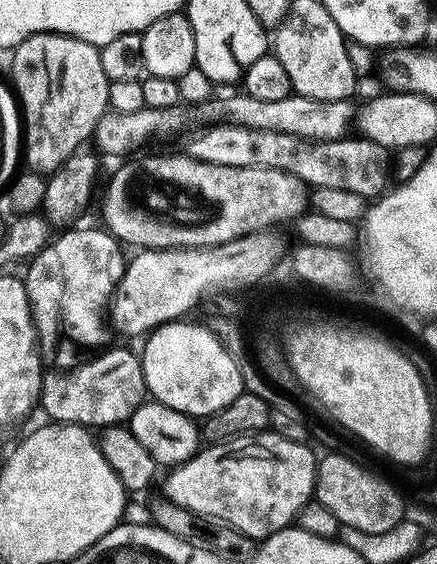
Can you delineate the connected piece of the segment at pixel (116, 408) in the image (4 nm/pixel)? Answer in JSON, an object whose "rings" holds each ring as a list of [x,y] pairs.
{"rings":[[[107,347],[93,358],[79,364],[73,370],[50,370],[42,378],[40,408],[47,412],[49,419],[64,424],[81,424],[101,430],[111,426],[122,426],[129,421],[130,415],[147,399],[146,379],[142,361],[137,351],[129,352],[126,348]]]}

